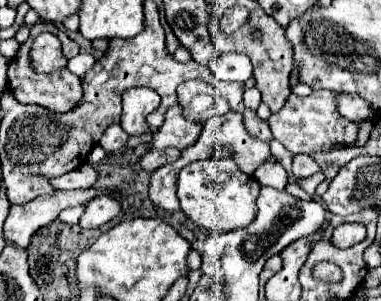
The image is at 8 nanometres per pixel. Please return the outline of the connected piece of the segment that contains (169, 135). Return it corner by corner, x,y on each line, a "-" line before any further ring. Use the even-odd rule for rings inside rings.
176,104
166,112
166,120
162,128
154,134
152,148
168,148
174,146
178,150
194,144
202,132
202,124
194,120
186,120
182,116
182,106

